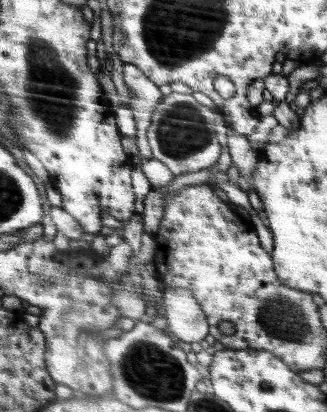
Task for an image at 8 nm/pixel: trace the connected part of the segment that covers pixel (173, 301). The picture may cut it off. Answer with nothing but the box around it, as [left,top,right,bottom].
[162,287,210,342]

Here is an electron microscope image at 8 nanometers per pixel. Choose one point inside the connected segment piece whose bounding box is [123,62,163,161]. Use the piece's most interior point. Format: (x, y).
(146, 94)

